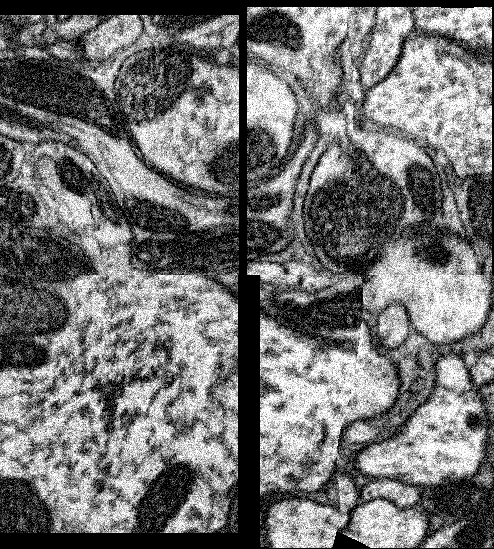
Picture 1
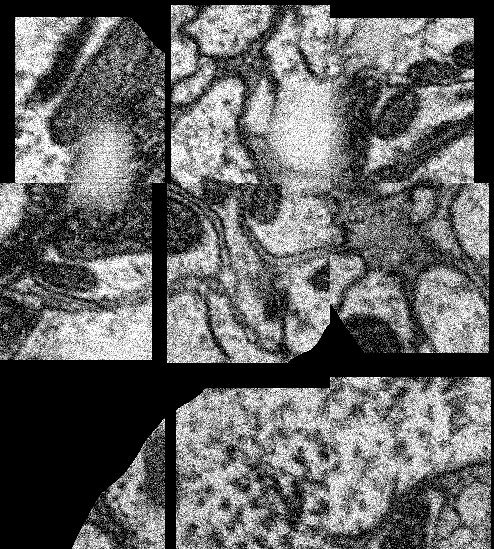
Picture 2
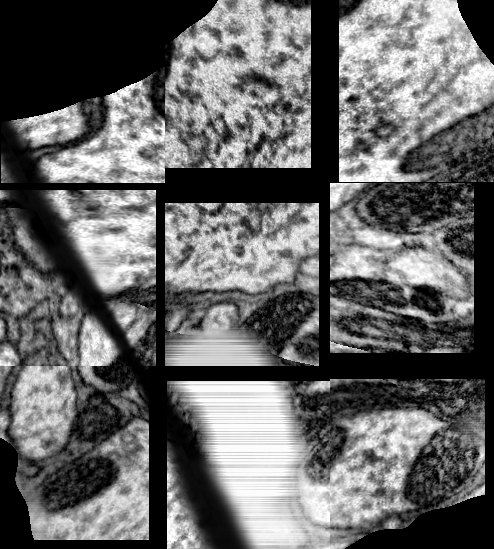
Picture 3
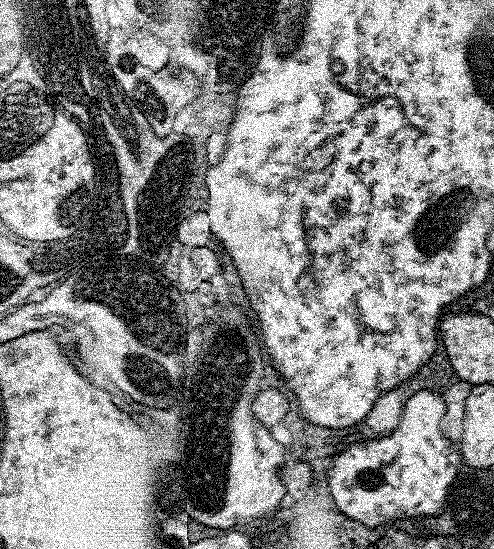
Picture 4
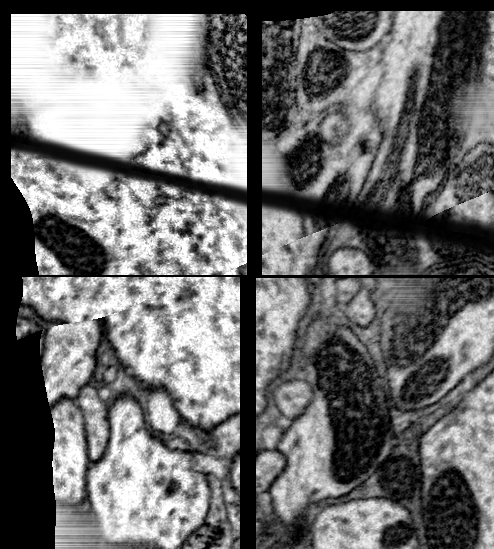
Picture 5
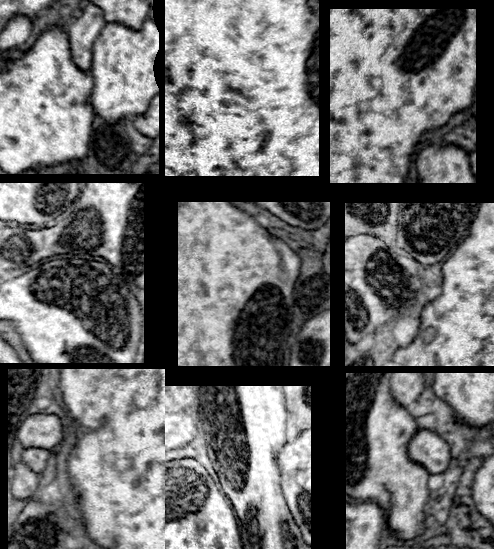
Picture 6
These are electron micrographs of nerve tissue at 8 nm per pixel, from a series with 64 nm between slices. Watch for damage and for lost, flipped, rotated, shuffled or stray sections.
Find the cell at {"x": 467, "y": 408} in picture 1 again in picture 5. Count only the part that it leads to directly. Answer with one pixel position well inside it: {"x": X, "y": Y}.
{"x": 139, "y": 495}

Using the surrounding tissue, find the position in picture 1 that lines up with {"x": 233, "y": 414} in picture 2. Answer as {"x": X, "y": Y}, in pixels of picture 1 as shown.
{"x": 72, "y": 485}

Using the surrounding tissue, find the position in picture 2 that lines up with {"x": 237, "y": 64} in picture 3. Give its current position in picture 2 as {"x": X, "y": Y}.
{"x": 238, "y": 465}

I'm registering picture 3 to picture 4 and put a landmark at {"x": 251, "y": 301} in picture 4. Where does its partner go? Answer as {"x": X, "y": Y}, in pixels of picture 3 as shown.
{"x": 175, "y": 298}

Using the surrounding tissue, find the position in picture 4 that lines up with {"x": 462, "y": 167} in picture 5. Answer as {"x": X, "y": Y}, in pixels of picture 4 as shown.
{"x": 44, "y": 101}

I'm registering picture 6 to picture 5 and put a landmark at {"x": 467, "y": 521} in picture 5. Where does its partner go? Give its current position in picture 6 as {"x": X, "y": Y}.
{"x": 247, "y": 335}

